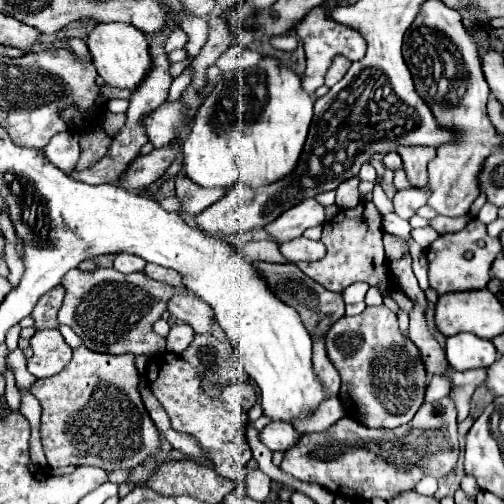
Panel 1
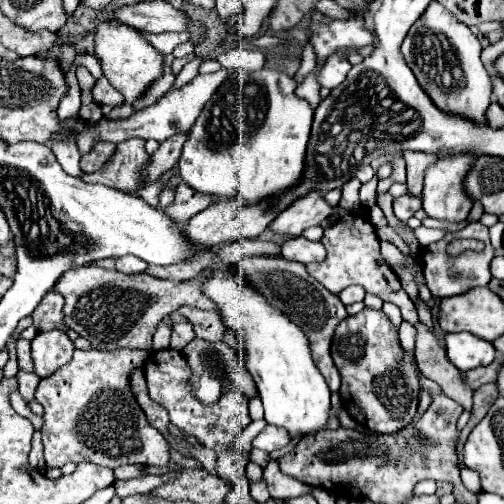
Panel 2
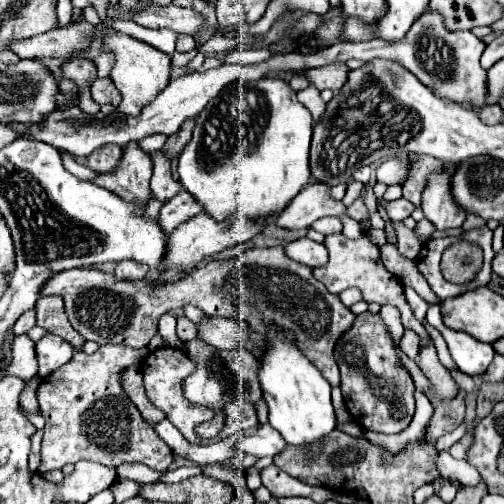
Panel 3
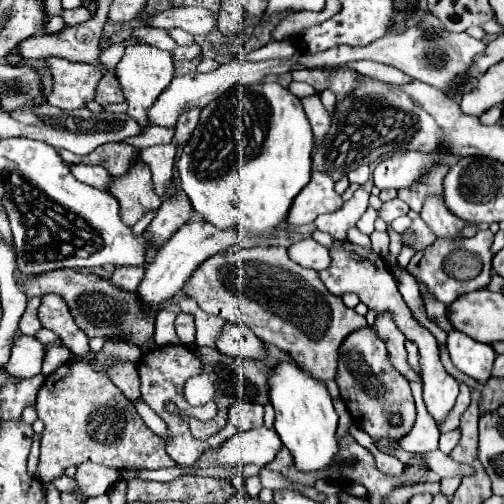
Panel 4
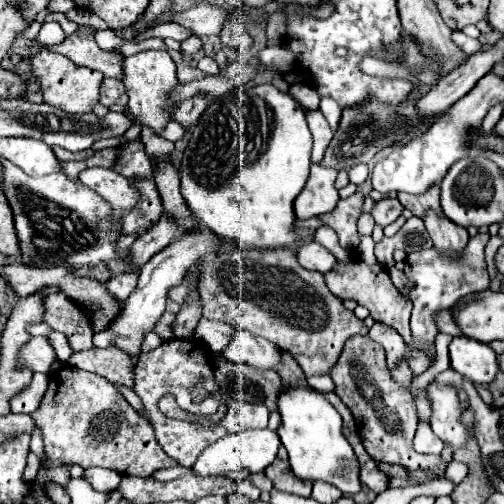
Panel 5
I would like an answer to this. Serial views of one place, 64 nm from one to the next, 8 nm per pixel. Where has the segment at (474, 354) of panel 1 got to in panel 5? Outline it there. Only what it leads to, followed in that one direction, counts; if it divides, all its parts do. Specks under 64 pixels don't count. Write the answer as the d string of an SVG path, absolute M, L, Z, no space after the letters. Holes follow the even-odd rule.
M454 338L450 342L450 364L474 386L490 384L500 372L492 348L472 338Z

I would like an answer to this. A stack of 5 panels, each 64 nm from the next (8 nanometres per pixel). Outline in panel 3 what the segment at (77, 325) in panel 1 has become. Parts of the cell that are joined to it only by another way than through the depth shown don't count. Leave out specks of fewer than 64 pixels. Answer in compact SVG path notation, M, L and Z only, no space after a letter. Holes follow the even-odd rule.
M282 246L276 248L250 248L236 260L208 260L206 264L198 266L194 272L190 272L186 278L182 278L176 284L168 286L152 286L150 280L142 280L136 284L130 284L128 280L116 280L112 274L104 274L98 270L64 270L56 276L48 278L40 292L56 292L64 298L66 314L70 318L70 324L86 338L94 340L98 344L124 344L132 348L144 348L152 340L152 336L158 330L158 318L164 312L182 308L184 304L194 304L200 310L204 310L208 316L222 316L222 318L244 318L248 320L248 326L268 336L270 326L266 322L272 322L276 328L282 328L284 332L294 336L294 344L300 348L300 352L320 370L320 374L332 384L340 384L338 364L334 360L334 346L338 338L352 328L356 314L352 314L350 308L346 308L336 294L330 294L312 274L312 268L302 266L300 262L294 262L286 256Z

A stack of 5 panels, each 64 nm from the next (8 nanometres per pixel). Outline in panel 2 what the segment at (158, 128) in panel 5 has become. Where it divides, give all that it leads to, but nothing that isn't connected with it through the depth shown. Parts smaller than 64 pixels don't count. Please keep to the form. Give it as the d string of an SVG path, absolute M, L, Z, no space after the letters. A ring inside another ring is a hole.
M100 24L96 28L96 56L102 64L104 76L110 80L110 84L124 94L124 104L118 108L112 108L108 118L128 118L134 114L134 102L148 92L148 88L164 76L164 56L156 52L134 28L130 26L108 26Z

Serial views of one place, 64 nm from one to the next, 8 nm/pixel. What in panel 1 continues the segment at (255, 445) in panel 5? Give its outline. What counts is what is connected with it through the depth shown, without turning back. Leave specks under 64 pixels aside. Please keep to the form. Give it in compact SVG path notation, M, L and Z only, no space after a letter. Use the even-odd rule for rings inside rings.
M270 422L262 432L260 432L260 442L268 446L270 450L286 450L298 442L298 434L292 424L280 424L280 422Z

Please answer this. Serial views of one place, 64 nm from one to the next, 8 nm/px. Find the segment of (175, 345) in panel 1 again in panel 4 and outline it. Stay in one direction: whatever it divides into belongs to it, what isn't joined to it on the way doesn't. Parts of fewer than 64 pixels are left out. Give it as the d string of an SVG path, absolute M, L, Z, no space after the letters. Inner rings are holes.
M178 314L176 316L176 334L182 344L194 344L194 316L192 314Z

